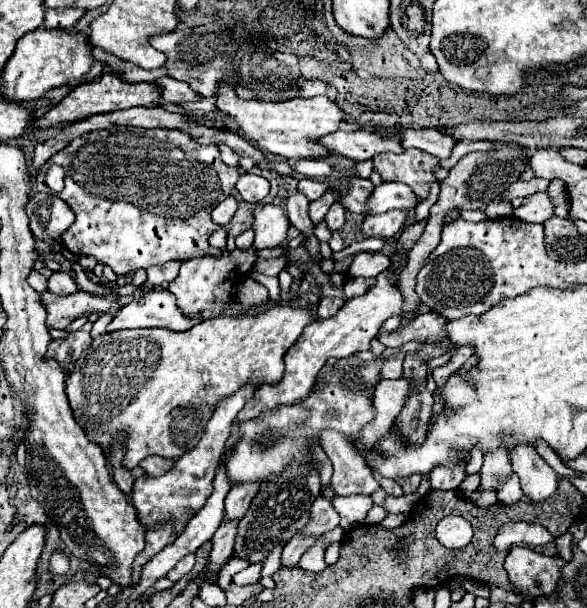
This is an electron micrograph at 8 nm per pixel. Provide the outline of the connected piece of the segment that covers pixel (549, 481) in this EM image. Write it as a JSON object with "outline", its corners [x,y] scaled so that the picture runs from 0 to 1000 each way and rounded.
{"outline":[[[879,732],[869,738],[869,762],[876,778],[886,785],[886,801],[893,814],[906,824],[923,824],[940,817],[951,801],[951,781],[944,771],[913,745],[906,732]]]}

